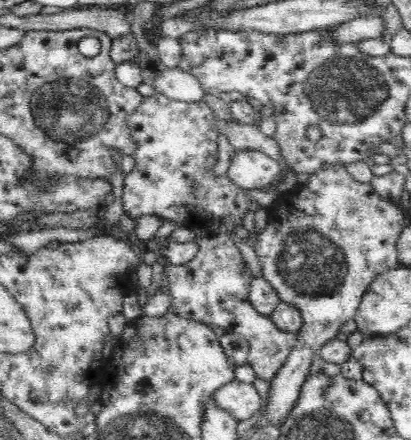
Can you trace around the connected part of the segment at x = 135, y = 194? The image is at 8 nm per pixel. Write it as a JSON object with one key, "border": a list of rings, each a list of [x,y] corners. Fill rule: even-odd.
{"border":[[[155,91],[151,96],[145,97],[143,101],[140,102],[140,105],[136,105],[133,107],[132,110],[129,110],[128,113],[124,115],[124,123],[122,124],[124,124],[125,135],[128,136],[128,139],[132,140],[132,145],[135,145],[132,147],[132,153],[130,153],[130,155],[134,157],[134,167],[132,171],[130,171],[124,176],[124,180],[123,180],[124,194],[122,195],[122,197],[123,197],[124,211],[126,212],[126,214],[129,214],[130,216],[134,218],[138,218],[139,216],[143,216],[143,215],[154,215],[156,217],[165,219],[165,221],[172,221],[172,223],[176,223],[176,225],[178,225],[179,227],[184,227],[188,229],[189,233],[193,234],[193,239],[192,239],[193,244],[197,245],[196,256],[191,261],[185,262],[183,265],[172,265],[174,269],[170,269],[170,275],[164,275],[164,279],[162,279],[162,287],[160,287],[160,289],[174,289],[174,291],[164,291],[165,296],[169,297],[169,301],[168,301],[169,311],[174,313],[175,316],[184,318],[186,320],[194,320],[194,321],[209,325],[211,327],[214,327],[214,326],[223,327],[226,332],[237,333],[237,334],[240,334],[242,337],[245,337],[248,340],[248,343],[250,344],[250,352],[247,358],[247,365],[253,368],[254,378],[264,379],[264,381],[268,381],[268,383],[270,383],[270,387],[269,387],[270,389],[272,380],[276,377],[276,374],[279,372],[279,370],[286,364],[287,358],[289,357],[290,353],[292,353],[292,351],[294,351],[296,349],[296,346],[298,345],[299,331],[288,331],[287,329],[280,329],[279,326],[275,324],[271,316],[258,313],[258,311],[256,311],[256,308],[252,305],[252,302],[250,302],[249,293],[250,293],[250,289],[252,289],[252,281],[254,281],[255,278],[254,278],[254,275],[251,275],[250,271],[248,270],[248,263],[244,261],[244,255],[242,255],[242,251],[240,251],[240,249],[236,247],[236,243],[232,241],[232,239],[234,239],[232,235],[234,235],[234,233],[236,234],[236,229],[238,229],[238,227],[244,226],[244,219],[246,219],[246,217],[248,217],[250,213],[258,213],[258,211],[260,211],[264,207],[262,206],[262,203],[260,203],[260,201],[255,201],[254,199],[250,199],[250,195],[248,195],[248,193],[244,191],[243,186],[238,185],[235,181],[232,181],[231,177],[228,177],[227,175],[216,175],[216,169],[214,169],[214,165],[216,165],[216,161],[218,161],[218,144],[216,143],[216,139],[218,139],[219,130],[221,126],[223,125],[222,121],[216,118],[216,115],[214,115],[214,111],[208,106],[208,104],[206,104],[206,102],[204,102],[204,100],[178,101],[176,98],[170,98],[167,95],[164,95],[163,93]]]}

